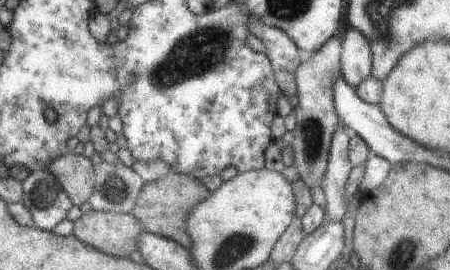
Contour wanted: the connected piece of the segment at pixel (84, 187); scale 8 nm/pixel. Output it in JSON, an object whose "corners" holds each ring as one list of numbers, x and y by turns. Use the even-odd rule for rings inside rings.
{"corners":[[68,151,68,153,54,158,48,164,46,170,59,181,61,188,72,202,72,205,80,207,82,204,86,203,90,194,93,192,95,186,93,165,88,158,85,158,81,154,74,155,71,151]]}

